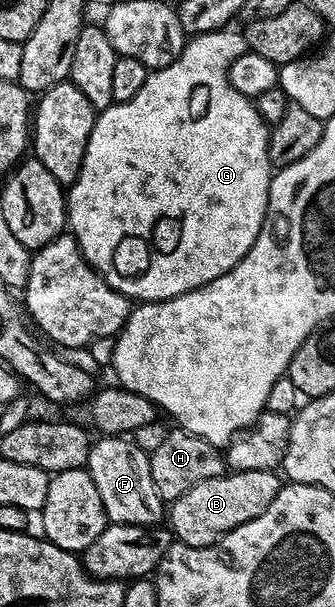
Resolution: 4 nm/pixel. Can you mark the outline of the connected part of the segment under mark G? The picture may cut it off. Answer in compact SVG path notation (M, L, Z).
M197 34L192 37L191 42L186 43L185 51L175 62L171 62L168 68L158 68L150 71L147 82L143 86L143 90L139 90L139 94L135 94L135 98L131 98L127 103L104 109L103 114L98 115L97 125L91 130L91 138L89 139L89 150L83 158L83 166L79 170L79 178L75 178L73 184L68 185L68 193L70 196L67 200L67 208L71 213L71 219L68 221L67 228L71 235L76 238L79 250L83 254L83 258L96 272L102 276L107 282L107 286L111 286L119 294L123 294L131 302L148 302L150 300L166 300L172 296L179 294L187 294L191 290L195 290L199 286L207 286L207 282L215 282L215 278L219 278L223 274L227 274L227 270L231 270L241 261L247 254L249 246L255 242L257 230L263 226L263 218L265 217L265 201L267 199L267 172L265 176L265 168L267 169L267 135L271 128L264 117L261 116L259 110L251 106L248 99L242 98L239 90L235 90L235 86L229 85L227 82L227 69L232 62L233 57L239 57L249 52L249 43L243 34L237 36L225 36L226 34Z

